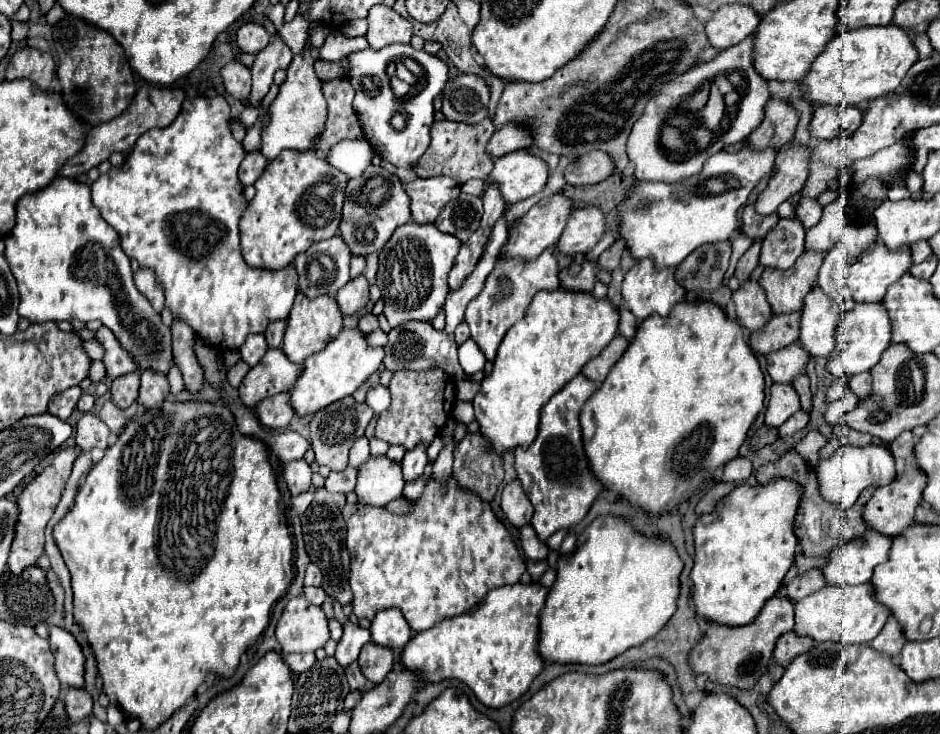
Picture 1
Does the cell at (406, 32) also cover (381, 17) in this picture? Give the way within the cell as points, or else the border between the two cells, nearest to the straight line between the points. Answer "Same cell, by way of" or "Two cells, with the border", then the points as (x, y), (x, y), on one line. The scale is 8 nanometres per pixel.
Same cell, by way of (399, 37)

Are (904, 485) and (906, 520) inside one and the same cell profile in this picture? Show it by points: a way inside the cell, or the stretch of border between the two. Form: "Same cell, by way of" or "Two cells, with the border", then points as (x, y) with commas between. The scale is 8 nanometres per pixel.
Same cell, by way of (912, 497)

